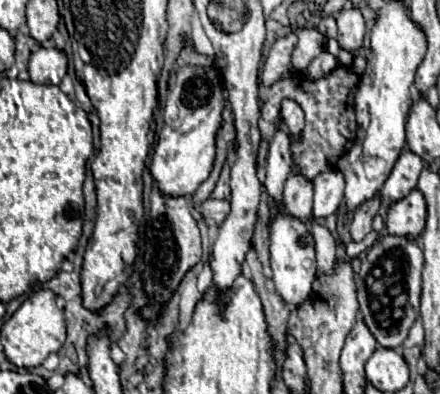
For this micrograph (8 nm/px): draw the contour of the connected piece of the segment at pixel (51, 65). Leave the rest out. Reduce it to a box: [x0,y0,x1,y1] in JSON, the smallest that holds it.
[28,48,66,84]

